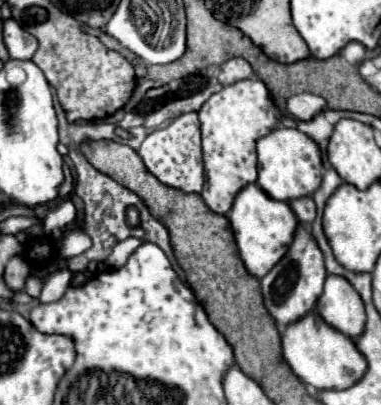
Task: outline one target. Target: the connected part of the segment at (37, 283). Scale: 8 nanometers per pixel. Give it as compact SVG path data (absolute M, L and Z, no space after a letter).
M35 275L27 278L24 291L27 291L31 297L38 298L42 290L42 279Z

